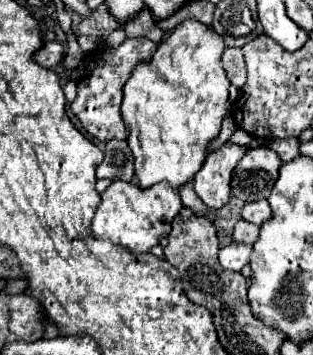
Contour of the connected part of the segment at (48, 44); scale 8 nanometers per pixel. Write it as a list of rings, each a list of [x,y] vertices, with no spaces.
[[[46,40],[38,52],[34,52],[34,62],[44,68],[56,68],[64,58],[64,46],[56,40]]]

